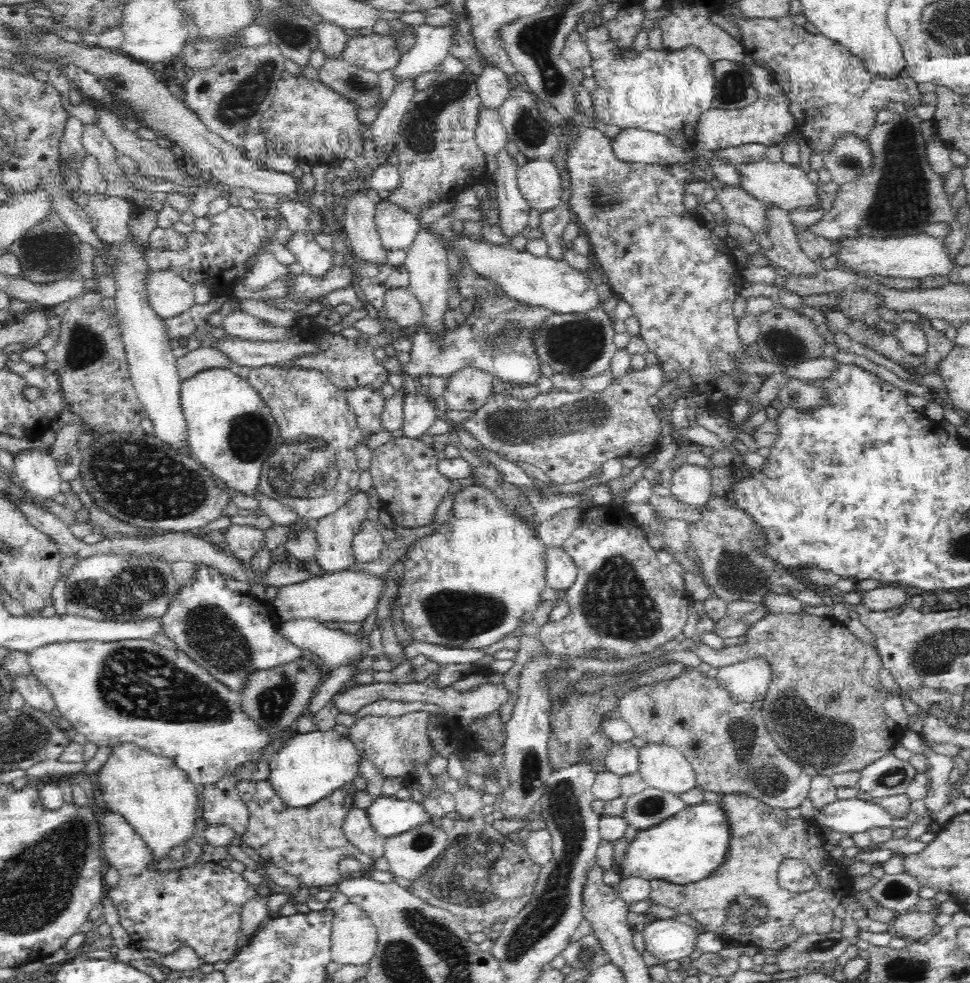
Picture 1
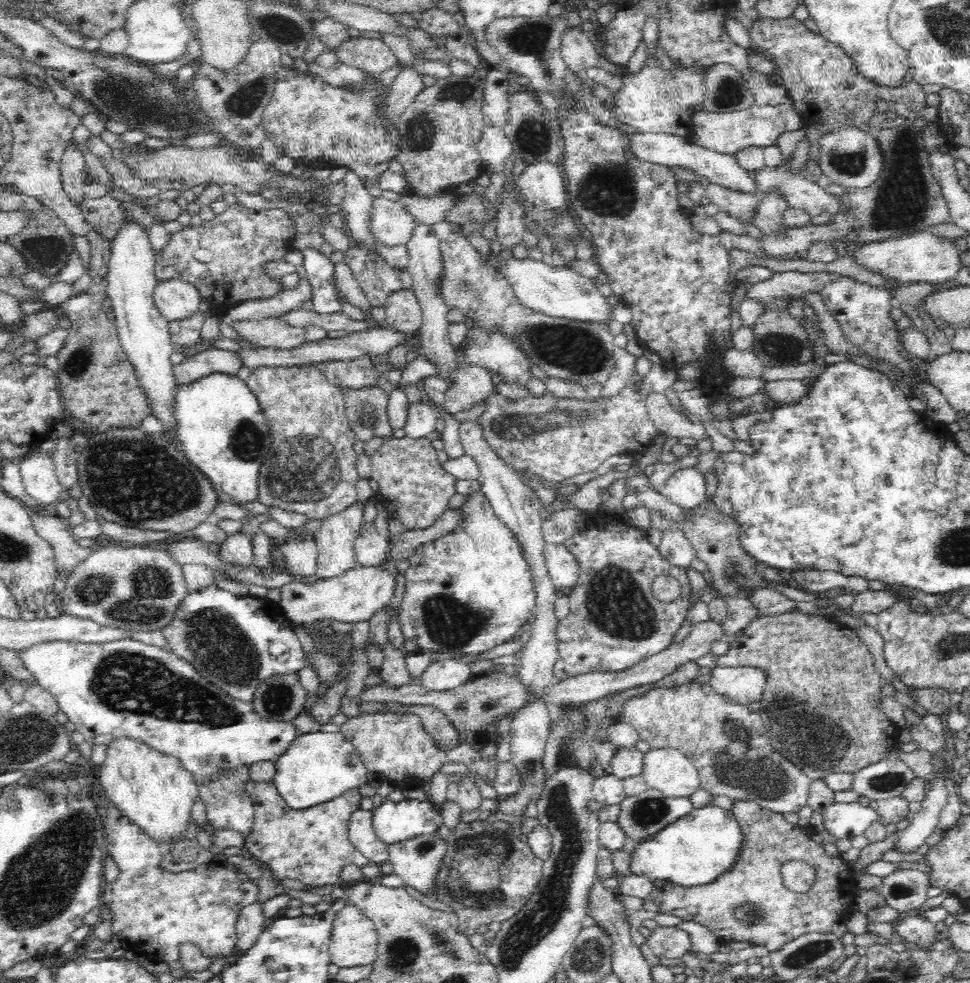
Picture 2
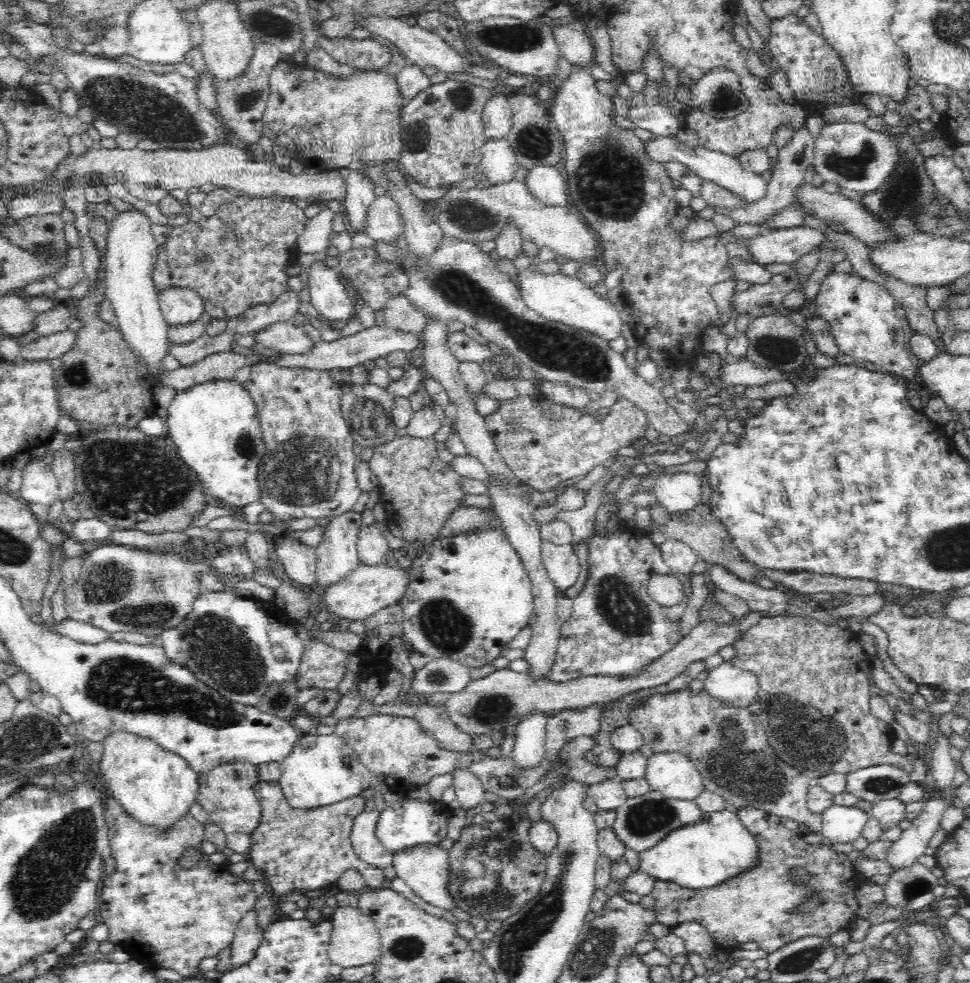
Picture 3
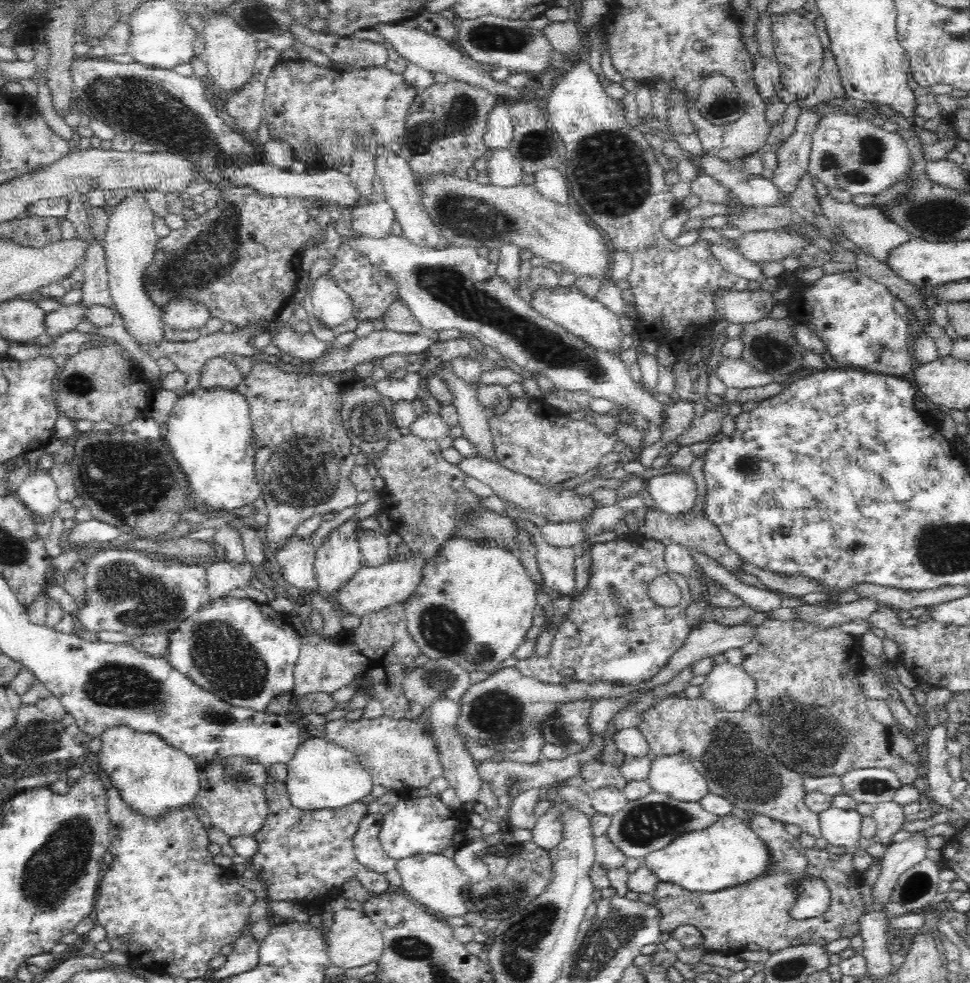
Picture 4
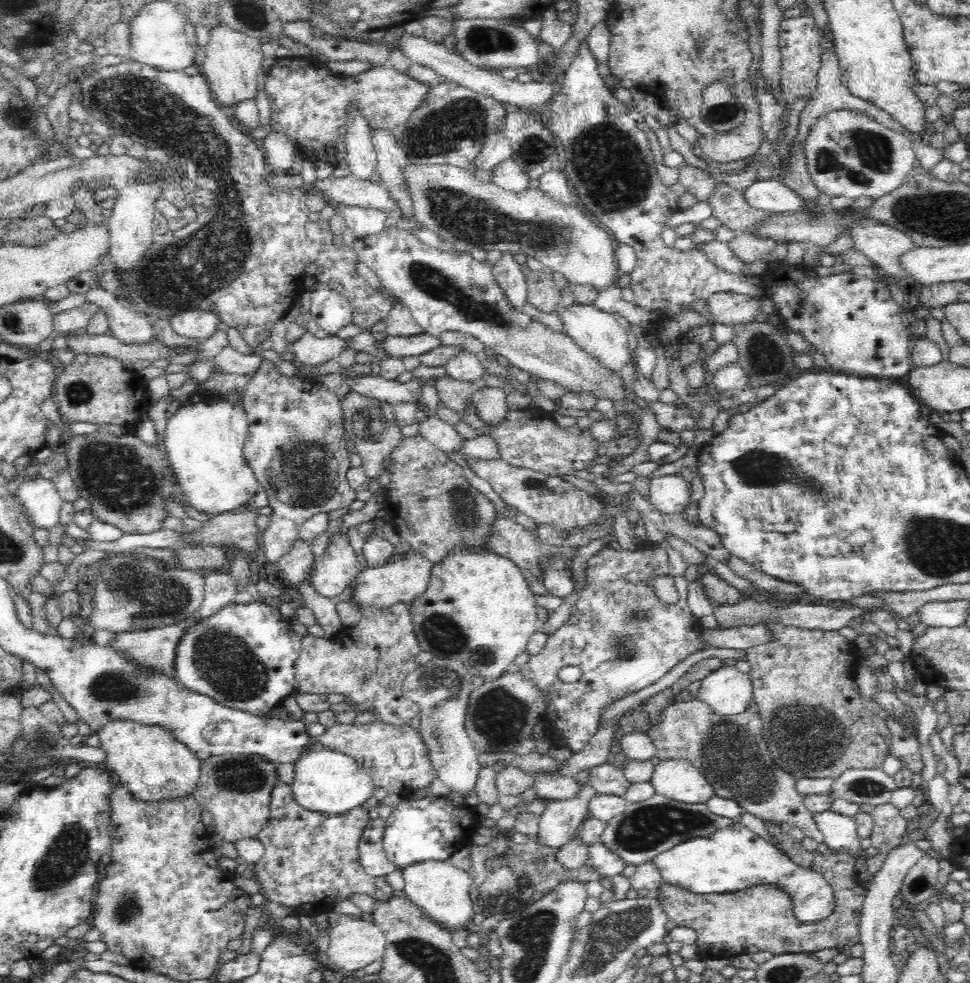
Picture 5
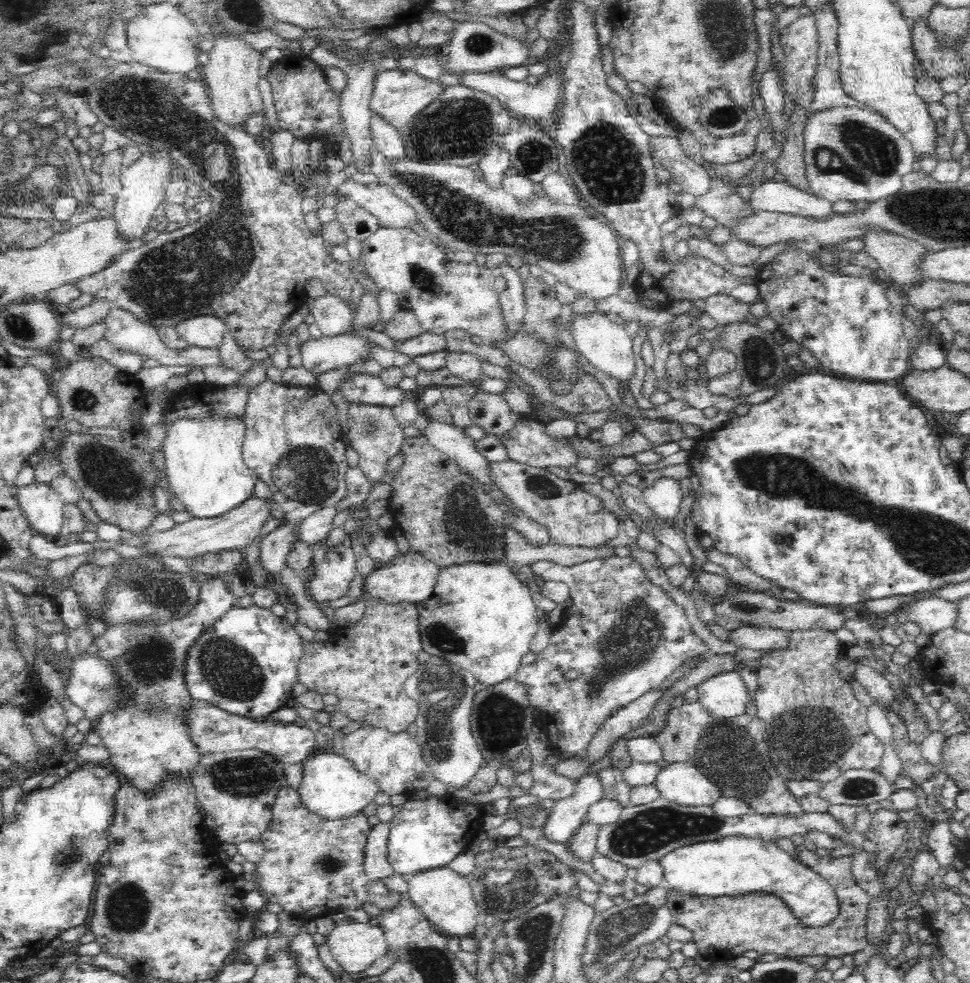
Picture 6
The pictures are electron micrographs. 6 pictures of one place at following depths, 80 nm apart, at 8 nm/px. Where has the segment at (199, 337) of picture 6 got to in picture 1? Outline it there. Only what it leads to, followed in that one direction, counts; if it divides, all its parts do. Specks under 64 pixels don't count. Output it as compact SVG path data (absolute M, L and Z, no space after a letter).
M150 270L148 301L160 318L184 315L194 306L194 288L187 280L171 272Z

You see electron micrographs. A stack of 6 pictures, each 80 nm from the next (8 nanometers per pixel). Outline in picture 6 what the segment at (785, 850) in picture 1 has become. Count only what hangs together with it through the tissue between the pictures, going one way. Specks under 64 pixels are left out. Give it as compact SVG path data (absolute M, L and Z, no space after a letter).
M804 845L798 846L795 848L795 852L797 854L797 860L804 864L806 867L810 868L813 872L816 872L820 877L824 878L833 888L838 897L840 903L840 914L836 916L835 920L832 920L832 924L826 928L816 928L810 929L805 927L797 918L794 918L794 915L789 911L788 906L784 904L779 898L776 898L772 895L765 895L761 892L754 893L750 892L750 894L744 894L744 896L721 896L721 897L704 897L704 896L691 896L684 894L683 892L677 890L669 890L668 892L668 907L670 907L670 912L672 913L672 923L688 928L693 933L693 942L697 945L698 951L700 955L707 956L711 961L726 961L731 958L735 958L737 956L742 955L744 952L749 950L756 950L759 955L762 954L776 954L780 955L783 958L790 958L794 960L794 958L800 958L801 956L828 956L830 958L843 959L844 956L855 956L857 953L868 950L869 945L869 931L866 928L867 920L868 920L868 910L870 910L870 900L871 896L868 895L860 886L858 886L855 877L852 874L852 862L853 856L842 856L838 858L834 858L831 856L824 856L823 858L818 855L816 852L810 852L807 850Z

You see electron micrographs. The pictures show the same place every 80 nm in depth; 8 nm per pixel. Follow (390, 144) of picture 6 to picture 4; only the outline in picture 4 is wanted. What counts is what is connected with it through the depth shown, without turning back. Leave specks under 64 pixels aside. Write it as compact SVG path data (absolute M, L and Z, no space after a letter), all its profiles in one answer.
M380 145L375 150L374 155L375 174L381 179L384 186L383 194L385 195L387 203L394 210L397 229L406 235L408 239L419 245L437 247L438 249L444 249L446 246L450 246L449 240L445 236L442 236L438 227L427 217L425 212L421 210L419 191L417 190L413 170L410 168L408 160L400 154L396 154L394 149L390 149L390 147L386 147L386 145Z

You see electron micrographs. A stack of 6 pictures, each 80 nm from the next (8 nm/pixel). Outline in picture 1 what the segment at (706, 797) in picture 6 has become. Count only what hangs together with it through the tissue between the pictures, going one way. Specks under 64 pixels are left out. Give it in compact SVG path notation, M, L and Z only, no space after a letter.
M647 743L640 748L638 760L640 761L639 773L648 787L658 791L680 797L696 788L697 780L694 767L690 761L677 748Z

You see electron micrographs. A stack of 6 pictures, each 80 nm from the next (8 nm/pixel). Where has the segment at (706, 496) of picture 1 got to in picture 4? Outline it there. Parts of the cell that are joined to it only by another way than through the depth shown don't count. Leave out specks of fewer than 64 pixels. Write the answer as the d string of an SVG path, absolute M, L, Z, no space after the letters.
M662 474L647 481L655 508L669 515L686 513L695 505L696 483L689 474Z

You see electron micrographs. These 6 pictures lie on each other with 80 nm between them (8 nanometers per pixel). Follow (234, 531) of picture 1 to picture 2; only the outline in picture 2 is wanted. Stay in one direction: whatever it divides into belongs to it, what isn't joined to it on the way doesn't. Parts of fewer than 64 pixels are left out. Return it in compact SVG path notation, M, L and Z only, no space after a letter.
M236 532L216 548L219 559L229 568L250 568L253 566L251 534Z

